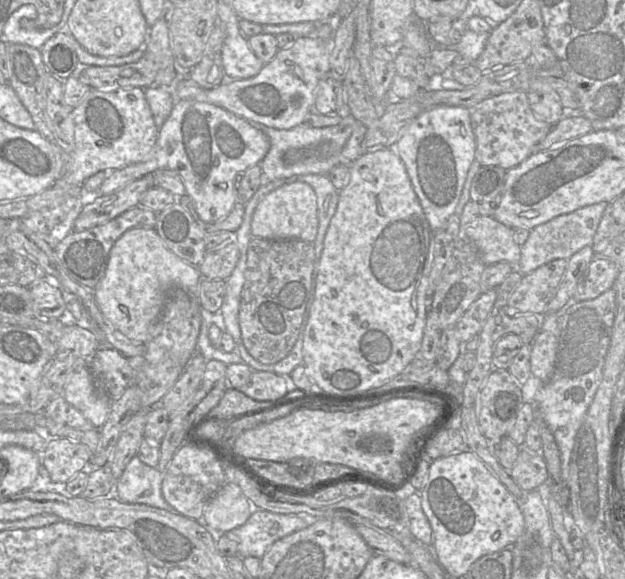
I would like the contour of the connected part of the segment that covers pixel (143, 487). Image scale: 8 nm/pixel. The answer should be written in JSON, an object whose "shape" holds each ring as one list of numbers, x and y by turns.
{"shape":[[135,456,116,481,113,495,124,503,144,504,171,513,178,513,164,499,161,485,162,473,144,464]]}

